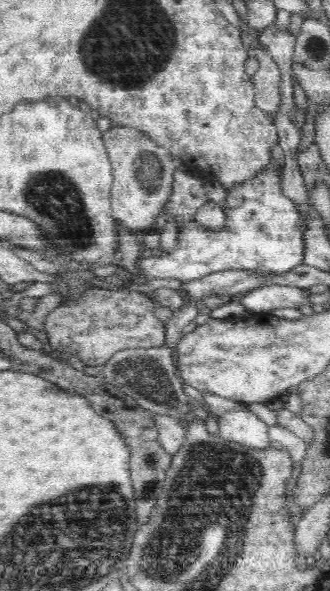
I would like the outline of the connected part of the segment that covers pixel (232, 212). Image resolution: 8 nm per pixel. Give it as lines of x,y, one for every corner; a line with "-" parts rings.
270,166
256,172
249,179
235,184
228,192
224,212
226,212
226,224
222,230
214,232
212,229
202,228
198,224
186,224
180,234
177,234
178,246
172,252
166,252
160,256
143,256
138,261
138,270
144,272
148,279
176,278
180,282
200,280
208,274
224,272
224,270
251,270
259,274
284,274
290,269
300,266
304,262
304,230
306,219
300,215
299,207
288,196
282,196
282,174
280,166

